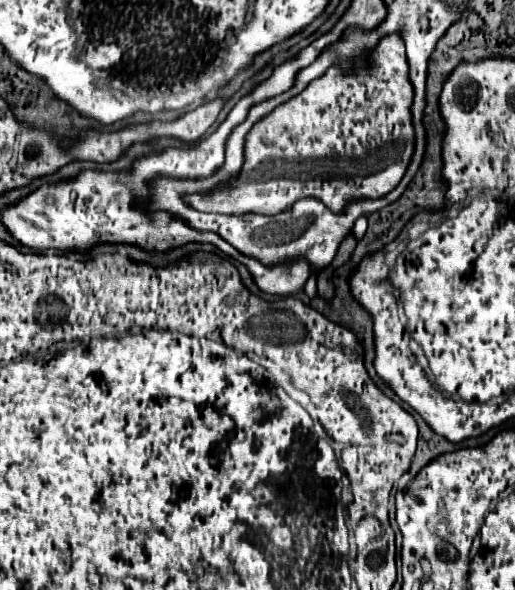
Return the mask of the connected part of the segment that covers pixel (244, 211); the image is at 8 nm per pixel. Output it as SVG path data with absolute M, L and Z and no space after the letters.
M398 33L386 35L378 41L378 45L370 51L370 55L366 57L364 65L352 65L350 69L342 69L340 65L332 65L320 79L314 79L300 95L296 95L294 99L288 99L286 103L282 103L280 107L276 107L272 113L264 115L246 135L244 139L244 163L242 169L232 175L226 183L218 185L214 191L210 193L198 193L198 195L186 195L184 201L202 213L220 213L220 215L278 215L278 213L286 213L292 209L292 205L300 199L318 199L320 203L324 203L332 213L342 215L344 209L358 199L380 199L386 193L390 193L392 189L398 187L398 183L402 181L412 155L414 155L414 145L416 145L416 133L414 133L414 125L412 125L412 101L414 101L414 85L410 81L410 67L408 67L408 59L406 59L406 45L404 39Z

